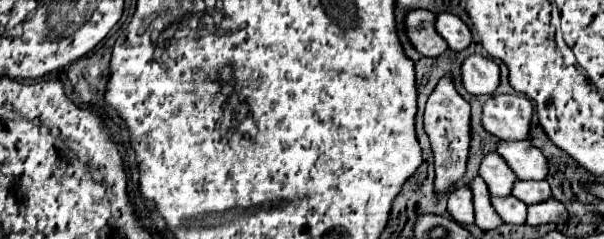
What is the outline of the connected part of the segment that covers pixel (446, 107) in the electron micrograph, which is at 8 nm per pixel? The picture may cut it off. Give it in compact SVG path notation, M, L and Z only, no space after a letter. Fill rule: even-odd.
M451 79L439 81L435 91L429 95L425 103L423 113L423 127L429 135L433 157L435 157L435 189L439 193L445 193L453 187L457 179L463 177L465 165L467 165L467 153L469 153L469 141L471 141L471 129L469 129L469 103L455 91L455 85Z

